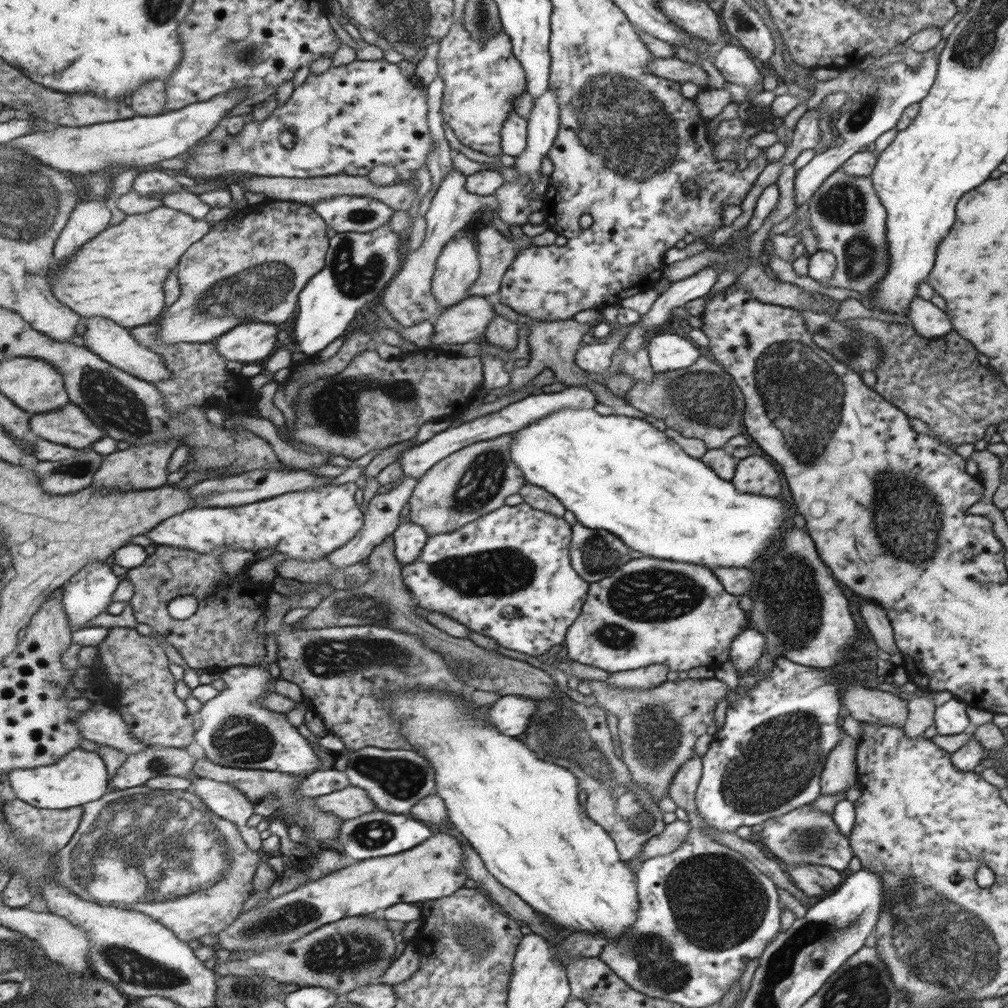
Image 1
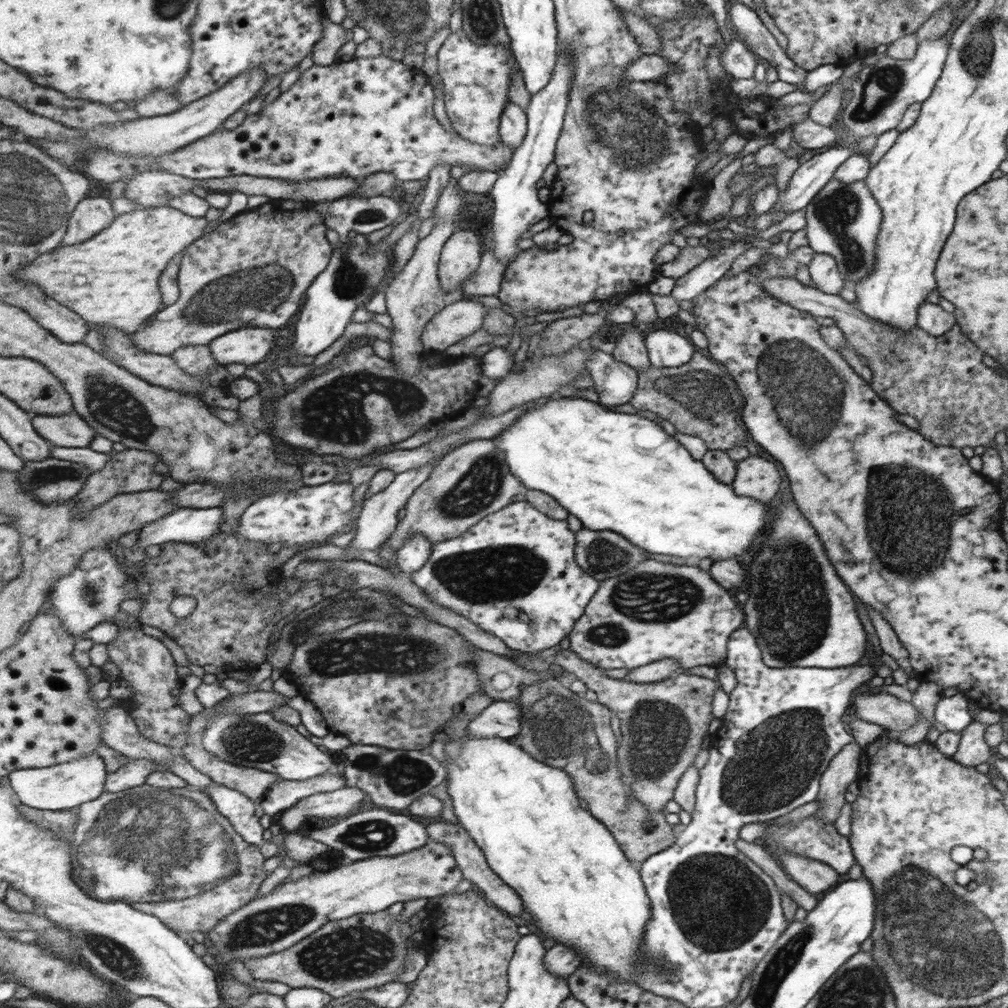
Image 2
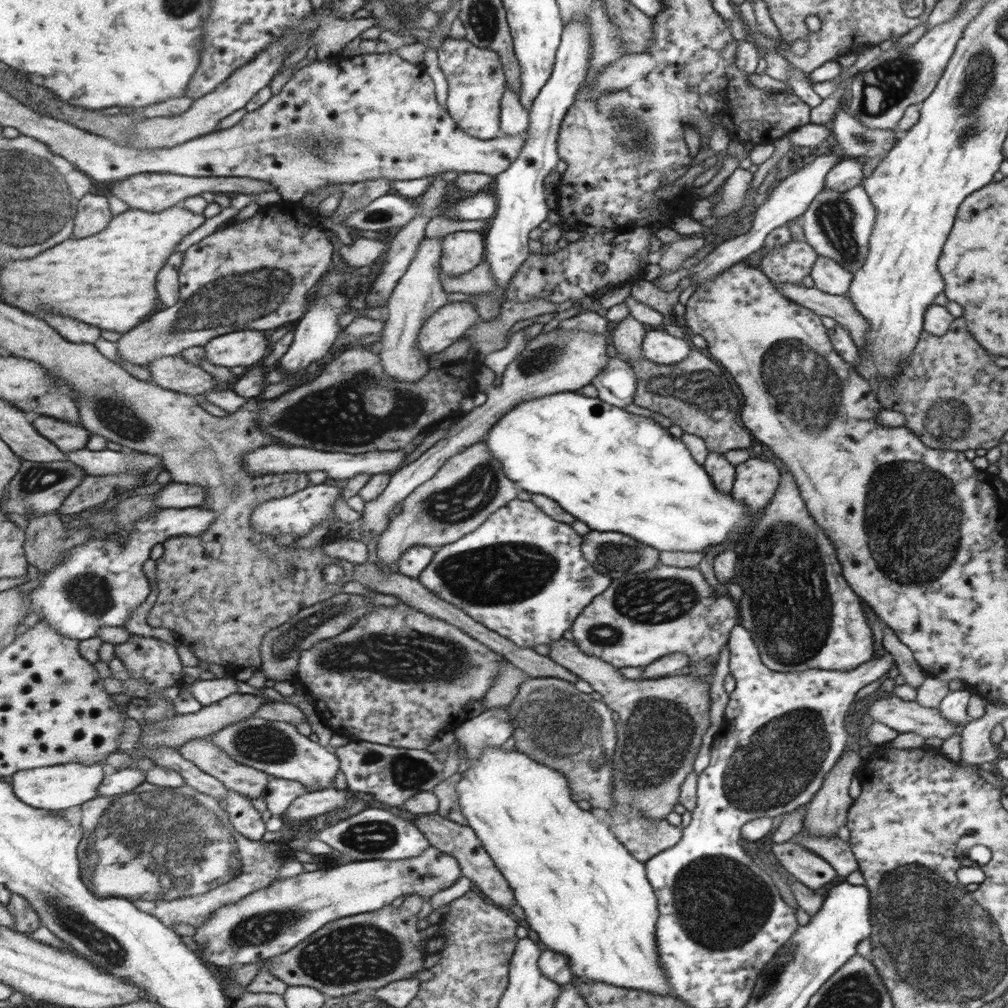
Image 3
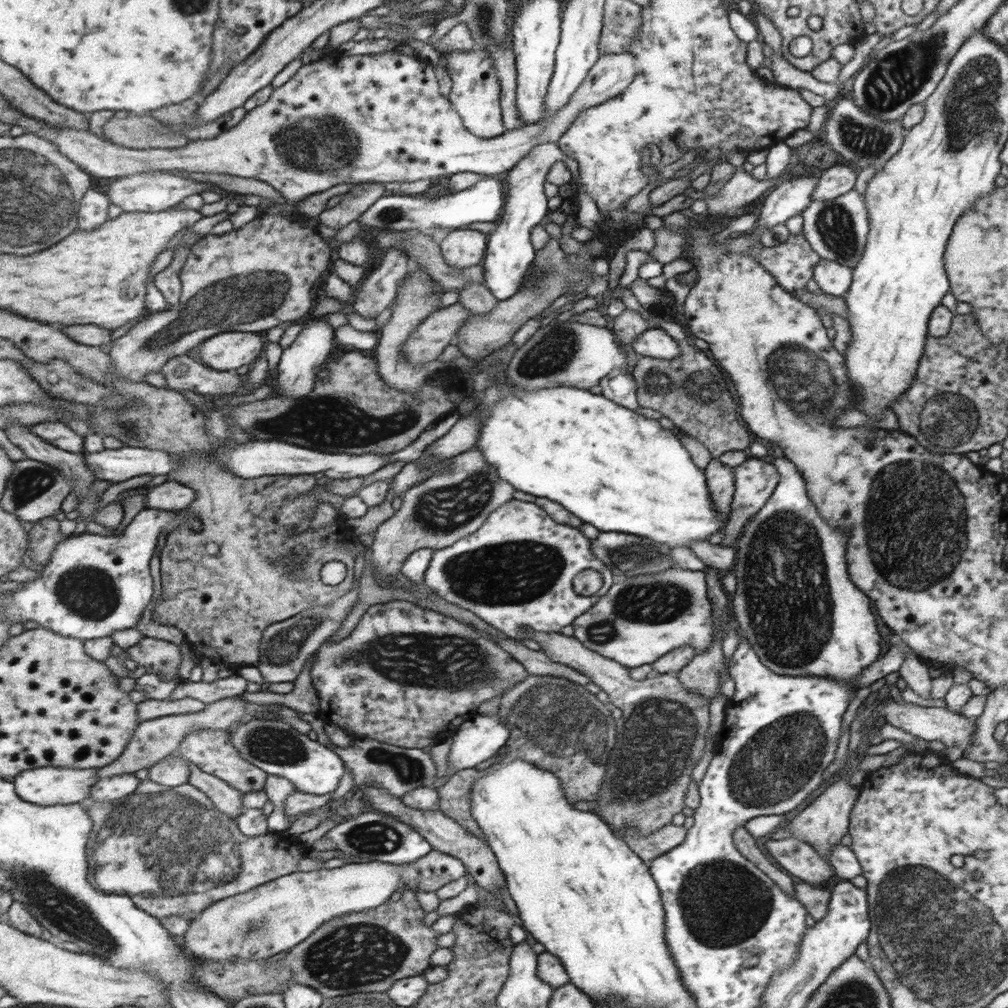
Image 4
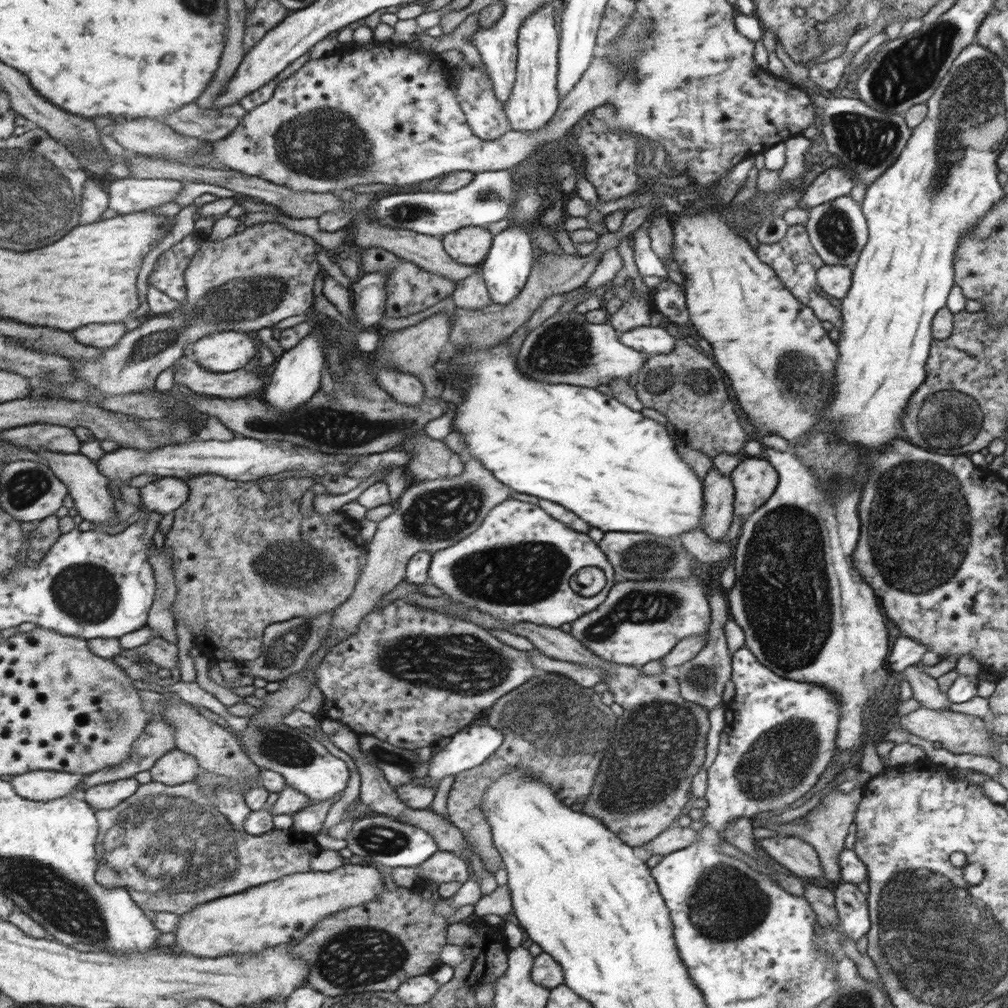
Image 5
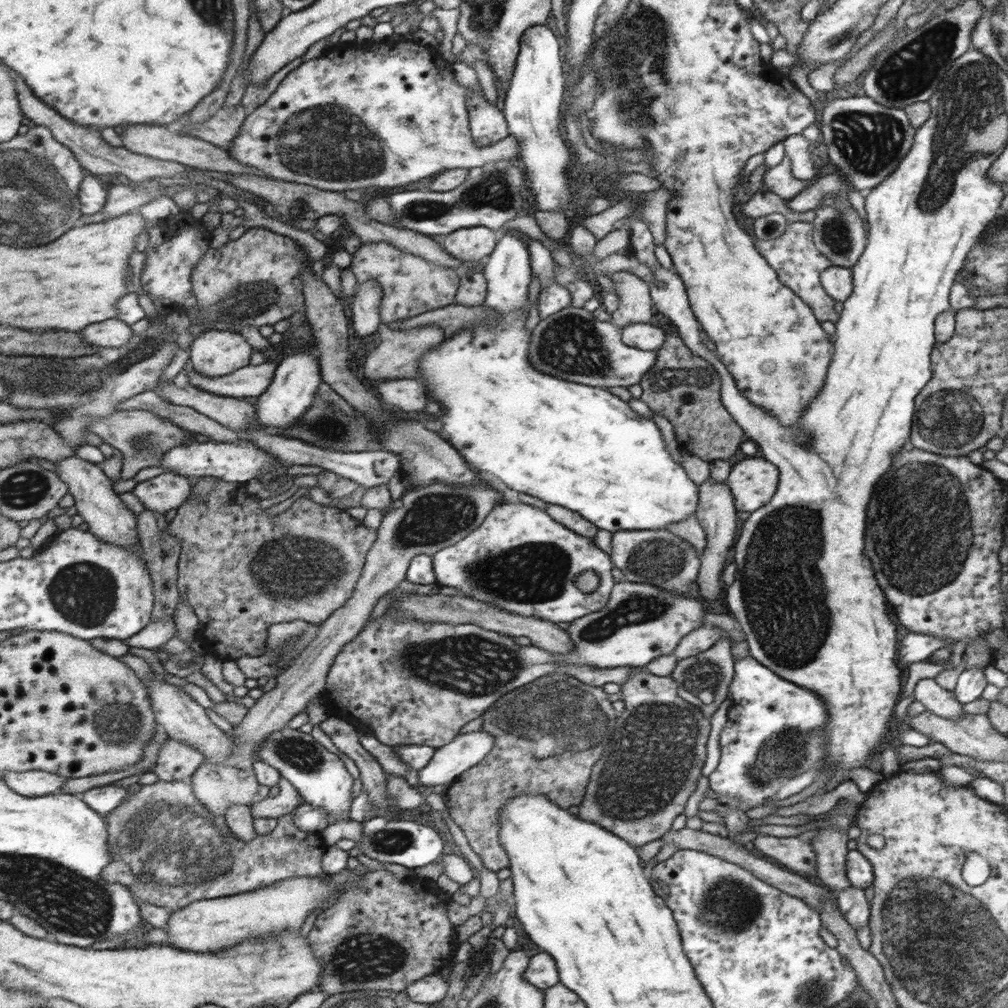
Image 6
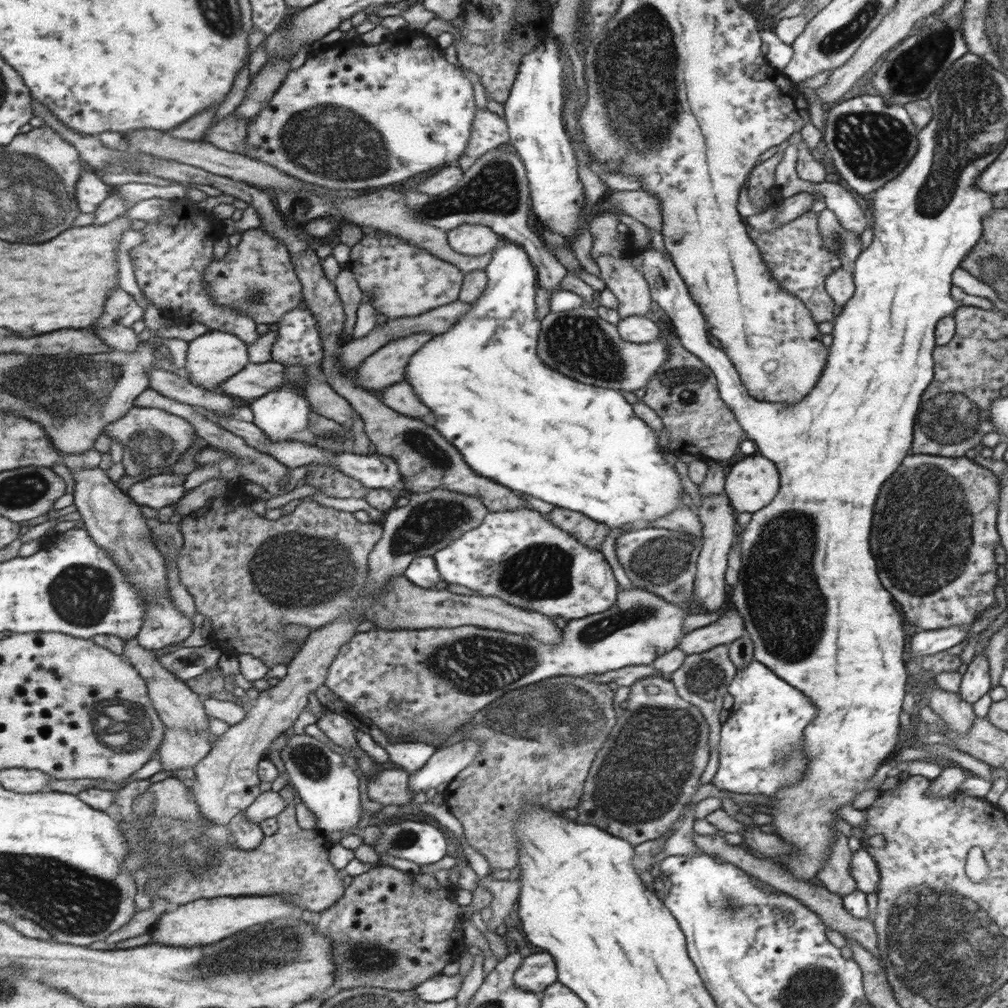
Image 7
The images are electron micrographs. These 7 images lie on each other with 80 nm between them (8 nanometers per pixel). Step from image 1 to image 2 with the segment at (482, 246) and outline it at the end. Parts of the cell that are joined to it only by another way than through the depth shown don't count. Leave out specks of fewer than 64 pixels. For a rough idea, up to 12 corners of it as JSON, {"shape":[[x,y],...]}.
{"shape":[[486,241],[480,269],[460,285],[465,295],[496,295],[504,274]]}

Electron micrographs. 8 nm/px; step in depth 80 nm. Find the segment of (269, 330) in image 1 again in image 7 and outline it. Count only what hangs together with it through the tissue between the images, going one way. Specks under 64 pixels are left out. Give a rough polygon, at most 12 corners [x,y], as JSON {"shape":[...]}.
{"shape":[[209,329],[190,342],[189,380],[217,391],[250,363],[237,335]]}

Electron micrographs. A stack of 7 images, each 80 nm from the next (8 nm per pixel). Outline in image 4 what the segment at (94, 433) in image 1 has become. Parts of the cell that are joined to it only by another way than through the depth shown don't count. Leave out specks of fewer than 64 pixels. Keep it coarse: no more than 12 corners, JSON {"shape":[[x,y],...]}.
{"shape":[[41,422],[32,431],[57,448],[85,452],[84,435],[65,423]]}

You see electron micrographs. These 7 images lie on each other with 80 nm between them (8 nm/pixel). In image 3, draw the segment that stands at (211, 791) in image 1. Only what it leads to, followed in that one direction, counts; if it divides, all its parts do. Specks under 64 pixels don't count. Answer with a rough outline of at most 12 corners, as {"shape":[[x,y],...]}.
{"shape":[[231,792],[226,811],[247,838],[261,840],[267,832],[251,798]]}

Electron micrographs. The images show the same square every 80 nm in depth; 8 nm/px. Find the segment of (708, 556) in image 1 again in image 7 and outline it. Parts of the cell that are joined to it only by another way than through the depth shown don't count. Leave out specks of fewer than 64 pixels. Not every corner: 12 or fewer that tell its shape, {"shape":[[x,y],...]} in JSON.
{"shape":[[535,270],[405,381],[477,475],[613,531],[680,508],[618,391],[536,357]]}

